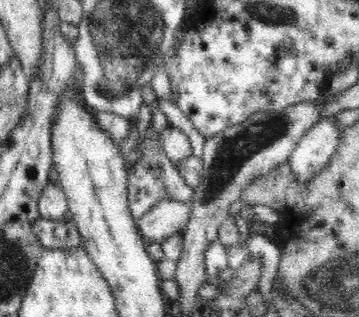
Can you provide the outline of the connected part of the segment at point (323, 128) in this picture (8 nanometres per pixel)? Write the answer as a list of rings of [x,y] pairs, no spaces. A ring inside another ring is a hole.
[[[322,117],[306,130],[288,160],[294,180],[300,181],[302,185],[311,181],[340,147],[342,134],[334,117]]]

